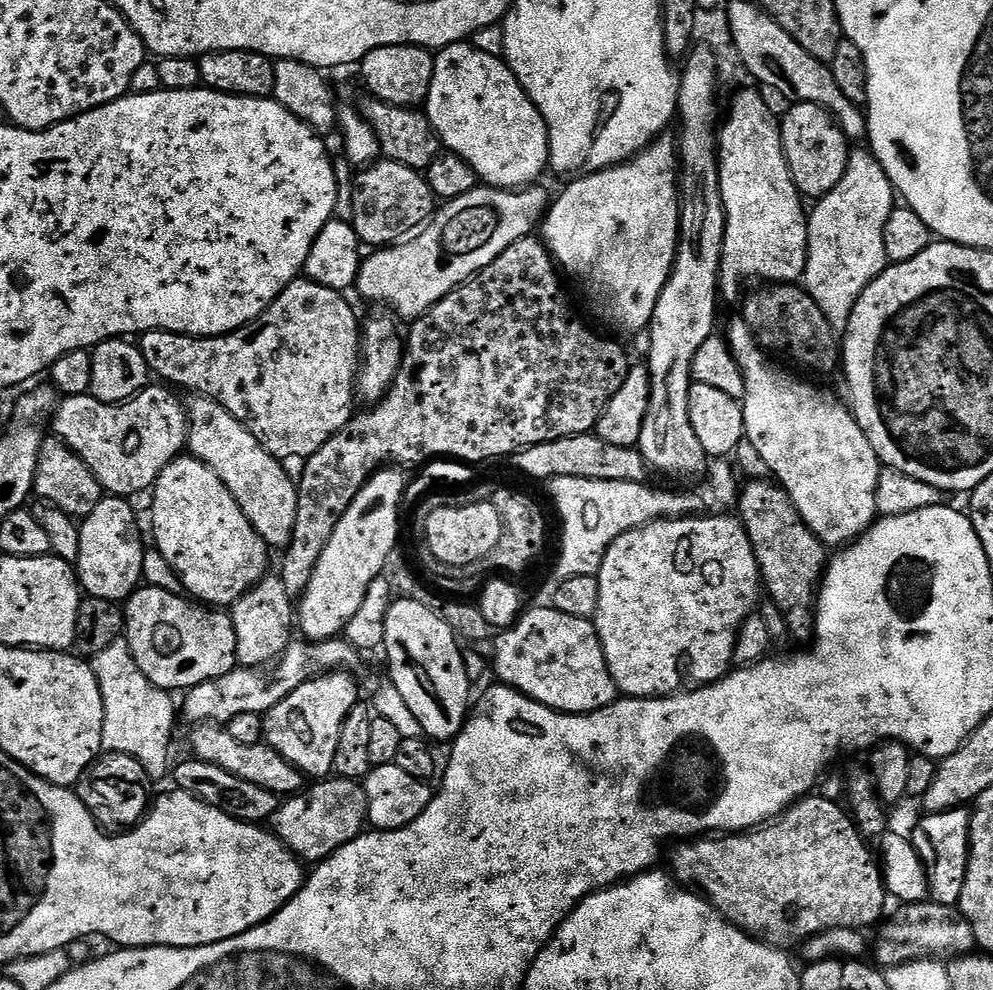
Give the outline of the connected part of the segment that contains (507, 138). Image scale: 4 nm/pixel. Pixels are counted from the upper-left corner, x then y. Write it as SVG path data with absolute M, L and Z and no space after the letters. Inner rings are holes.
M470 42L452 44L441 48L434 56L434 78L430 82L430 94L426 101L426 115L432 129L439 136L447 151L458 154L470 166L474 166L477 181L490 188L519 190L535 185L549 167L548 131L542 114L526 94L524 87L514 78L507 63L499 56L491 56L478 50Z

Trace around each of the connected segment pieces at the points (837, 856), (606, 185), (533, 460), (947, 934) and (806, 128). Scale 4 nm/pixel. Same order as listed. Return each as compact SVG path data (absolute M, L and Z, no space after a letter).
M809 794L803 800L796 801L792 807L781 812L774 822L769 822L759 828L754 828L746 832L737 832L735 834L716 834L711 838L692 838L687 842L680 842L675 845L672 852L671 875L675 883L697 893L703 894L708 903L713 908L717 908L725 920L735 924L736 927L744 929L750 936L755 936L757 940L762 940L766 944L781 950L791 949L791 944L796 946L803 945L804 941L809 940L814 934L825 932L831 928L858 928L868 930L868 927L879 925L884 912L884 900L886 893L884 891L884 878L880 871L877 857L867 848L865 837L861 836L860 831L852 822L852 817L843 807L840 808L832 800L827 800L824 796Z
M659 136L625 164L573 179L569 184L572 185L557 200L555 197L551 201L542 221L542 236L548 251L563 275L569 281L576 280L593 314L602 323L609 324L616 332L640 332L643 328L645 331L652 323L654 306L672 273L680 241L677 137Z
M578 434L524 448L516 453L514 463L517 470L525 472L530 479L544 482L551 482L554 478L590 478L602 482L642 484L649 479L647 476L650 476L648 463L644 461L639 447L610 446L610 442L602 442L602 438L595 434Z
M929 898L920 904L905 904L897 909L892 917L889 915L879 925L880 933L876 940L874 936L875 963L881 969L891 970L900 964L912 964L916 960L947 962L957 956L967 956L977 947L974 930L960 913L959 907L935 904Z
M796 102L789 108L792 109L780 120L780 133L792 180L801 197L819 198L830 194L830 190L842 182L842 174L846 174L850 141L836 123L835 116L822 106Z

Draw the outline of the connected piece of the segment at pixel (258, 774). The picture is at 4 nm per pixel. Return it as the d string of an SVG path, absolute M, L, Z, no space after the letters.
M205 722L195 725L192 732L191 755L198 760L205 760L246 782L254 782L254 786L262 786L262 790L270 790L277 798L297 795L305 787L306 777L303 772L286 762L278 750L274 750L266 742L254 746L242 746L242 742L234 742L230 738L227 727Z

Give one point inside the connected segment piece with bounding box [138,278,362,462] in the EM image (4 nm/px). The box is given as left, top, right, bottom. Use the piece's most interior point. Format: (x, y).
(291, 376)

